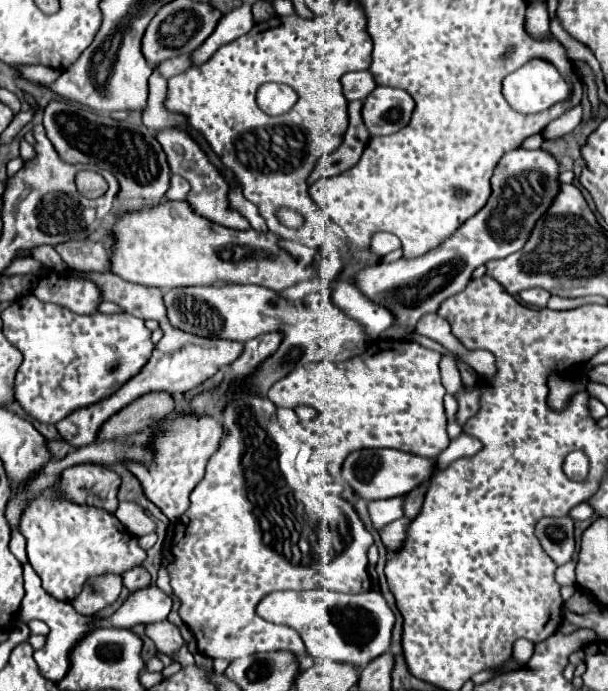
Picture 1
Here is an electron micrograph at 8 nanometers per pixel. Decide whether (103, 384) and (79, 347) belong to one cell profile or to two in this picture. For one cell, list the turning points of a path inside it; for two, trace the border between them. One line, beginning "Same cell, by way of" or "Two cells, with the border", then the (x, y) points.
Same cell, by way of (99, 383), (91, 356)

